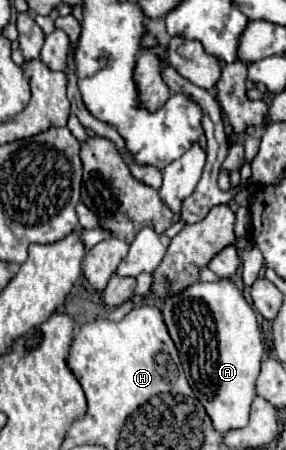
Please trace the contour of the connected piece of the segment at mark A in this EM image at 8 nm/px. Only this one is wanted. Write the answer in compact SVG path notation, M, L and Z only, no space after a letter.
M228 278L194 282L182 294L164 300L162 316L180 354L188 384L212 418L214 428L228 432L246 426L250 404L256 396L254 384L260 374L264 342L256 312L244 294Z

